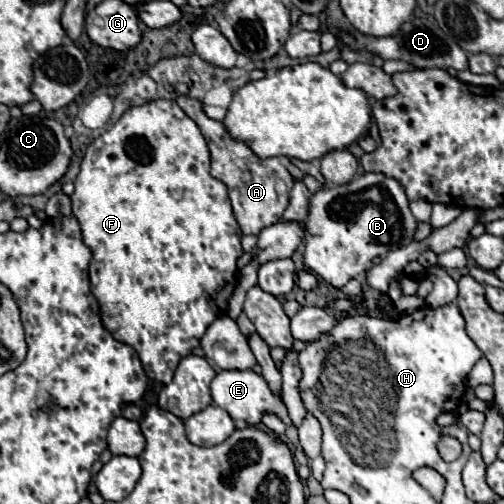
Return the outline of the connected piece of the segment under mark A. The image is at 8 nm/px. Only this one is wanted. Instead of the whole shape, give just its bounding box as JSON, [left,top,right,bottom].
[176,96,294,234]

